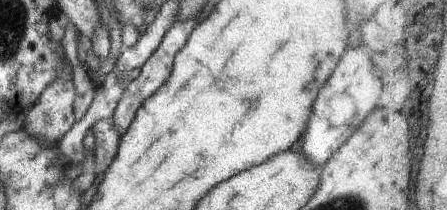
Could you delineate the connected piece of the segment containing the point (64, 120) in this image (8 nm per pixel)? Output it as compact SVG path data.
M64 55L59 58L59 75L49 83L38 96L38 99L28 109L24 119L22 131L34 138L41 146L58 145L59 139L70 129L75 122L73 116L73 99L75 89L71 78L72 69L68 65Z

